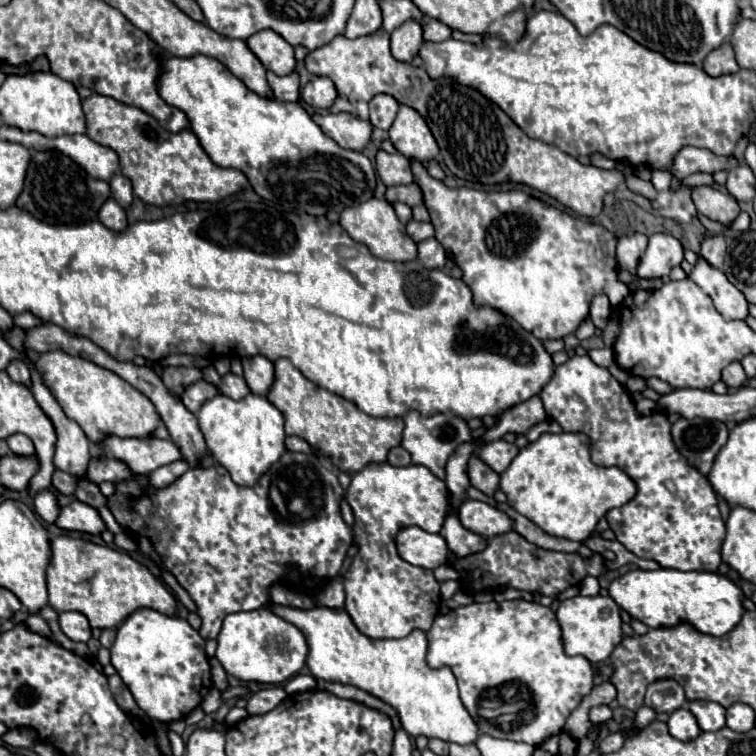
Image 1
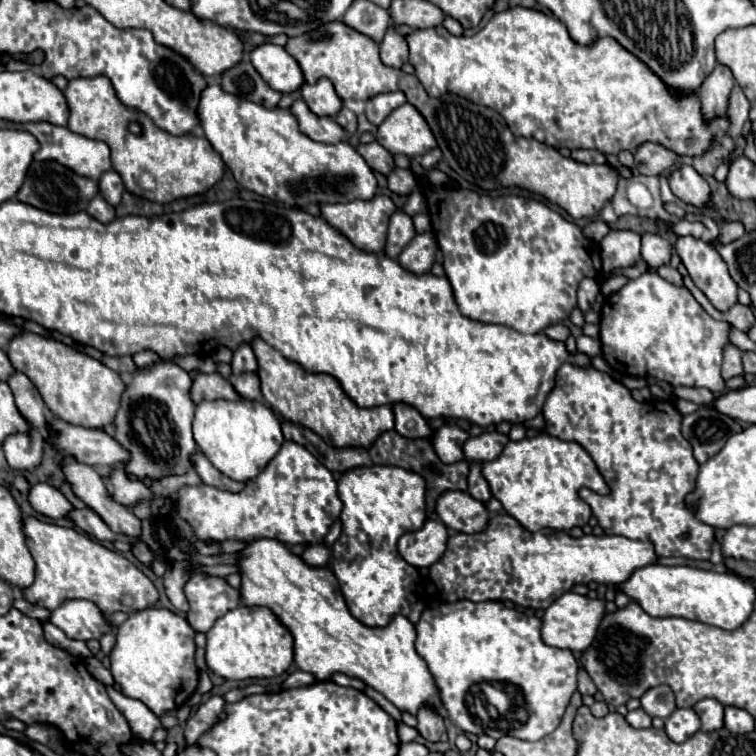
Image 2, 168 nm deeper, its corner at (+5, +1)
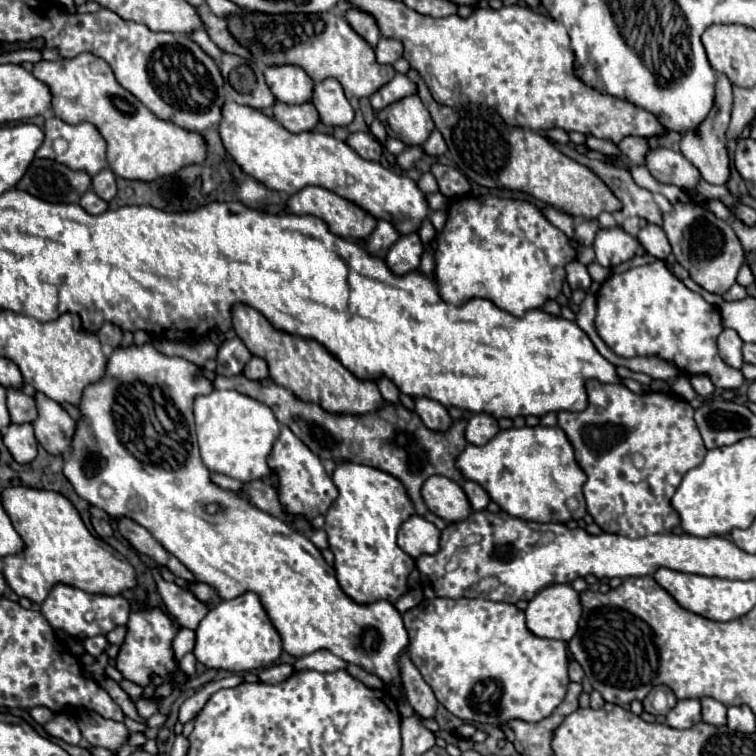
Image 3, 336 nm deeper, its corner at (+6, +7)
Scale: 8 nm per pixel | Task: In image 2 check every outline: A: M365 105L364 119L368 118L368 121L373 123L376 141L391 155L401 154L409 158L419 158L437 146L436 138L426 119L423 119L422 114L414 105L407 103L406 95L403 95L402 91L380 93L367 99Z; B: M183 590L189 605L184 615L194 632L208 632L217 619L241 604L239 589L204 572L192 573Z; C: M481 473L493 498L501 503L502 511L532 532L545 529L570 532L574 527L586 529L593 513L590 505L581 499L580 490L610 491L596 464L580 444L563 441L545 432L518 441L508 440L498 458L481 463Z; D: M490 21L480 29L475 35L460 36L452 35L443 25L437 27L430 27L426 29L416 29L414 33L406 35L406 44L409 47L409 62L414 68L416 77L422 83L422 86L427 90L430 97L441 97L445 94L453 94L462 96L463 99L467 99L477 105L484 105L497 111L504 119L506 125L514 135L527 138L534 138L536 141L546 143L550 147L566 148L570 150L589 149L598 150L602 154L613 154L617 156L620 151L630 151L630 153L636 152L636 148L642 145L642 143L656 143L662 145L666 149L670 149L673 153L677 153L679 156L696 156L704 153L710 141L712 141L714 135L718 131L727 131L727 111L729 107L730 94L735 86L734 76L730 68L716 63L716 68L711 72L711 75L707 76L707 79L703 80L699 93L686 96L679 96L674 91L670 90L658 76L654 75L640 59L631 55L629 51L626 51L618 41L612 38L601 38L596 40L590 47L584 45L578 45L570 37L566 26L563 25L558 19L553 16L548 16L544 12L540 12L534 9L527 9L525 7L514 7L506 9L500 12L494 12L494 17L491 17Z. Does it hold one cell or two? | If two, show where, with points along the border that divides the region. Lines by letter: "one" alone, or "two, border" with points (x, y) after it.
A: two, border (406, 102), (397, 106), (375, 128)
B: one
C: one
D: two, border (697, 94), (699, 110), (707, 124), (711, 123), (718, 116), (726, 116)

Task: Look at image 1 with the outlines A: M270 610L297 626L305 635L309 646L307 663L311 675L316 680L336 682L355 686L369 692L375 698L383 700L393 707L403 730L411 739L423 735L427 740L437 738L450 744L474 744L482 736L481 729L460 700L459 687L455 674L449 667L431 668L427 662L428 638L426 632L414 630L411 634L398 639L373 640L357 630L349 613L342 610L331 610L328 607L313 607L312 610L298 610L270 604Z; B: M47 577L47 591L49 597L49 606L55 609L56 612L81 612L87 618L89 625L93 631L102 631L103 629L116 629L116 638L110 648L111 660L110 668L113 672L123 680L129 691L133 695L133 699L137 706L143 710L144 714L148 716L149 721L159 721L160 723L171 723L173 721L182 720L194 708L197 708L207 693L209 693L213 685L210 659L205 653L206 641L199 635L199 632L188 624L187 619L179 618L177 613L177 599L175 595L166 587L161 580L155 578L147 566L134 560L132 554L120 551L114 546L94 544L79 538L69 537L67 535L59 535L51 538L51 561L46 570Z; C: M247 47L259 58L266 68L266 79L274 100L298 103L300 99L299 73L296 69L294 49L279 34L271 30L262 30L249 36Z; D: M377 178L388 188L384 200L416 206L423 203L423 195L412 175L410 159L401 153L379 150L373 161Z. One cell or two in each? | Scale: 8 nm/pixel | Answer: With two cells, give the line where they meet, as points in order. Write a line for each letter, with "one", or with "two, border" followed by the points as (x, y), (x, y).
A: one
B: two, border (175, 615), (167, 615), (156, 609), (141, 607), (135, 609), (120, 624), (118, 629)
C: two, border (266, 71), (271, 69), (278, 75), (295, 71)
D: two, border (415, 183), (396, 184), (388, 187)

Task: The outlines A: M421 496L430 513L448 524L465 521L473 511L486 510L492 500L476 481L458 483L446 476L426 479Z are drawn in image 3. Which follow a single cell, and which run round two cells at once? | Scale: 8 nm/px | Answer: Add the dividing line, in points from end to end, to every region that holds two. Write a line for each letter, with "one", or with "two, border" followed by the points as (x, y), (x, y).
A: two, border (461, 483), (468, 503), (474, 510)

